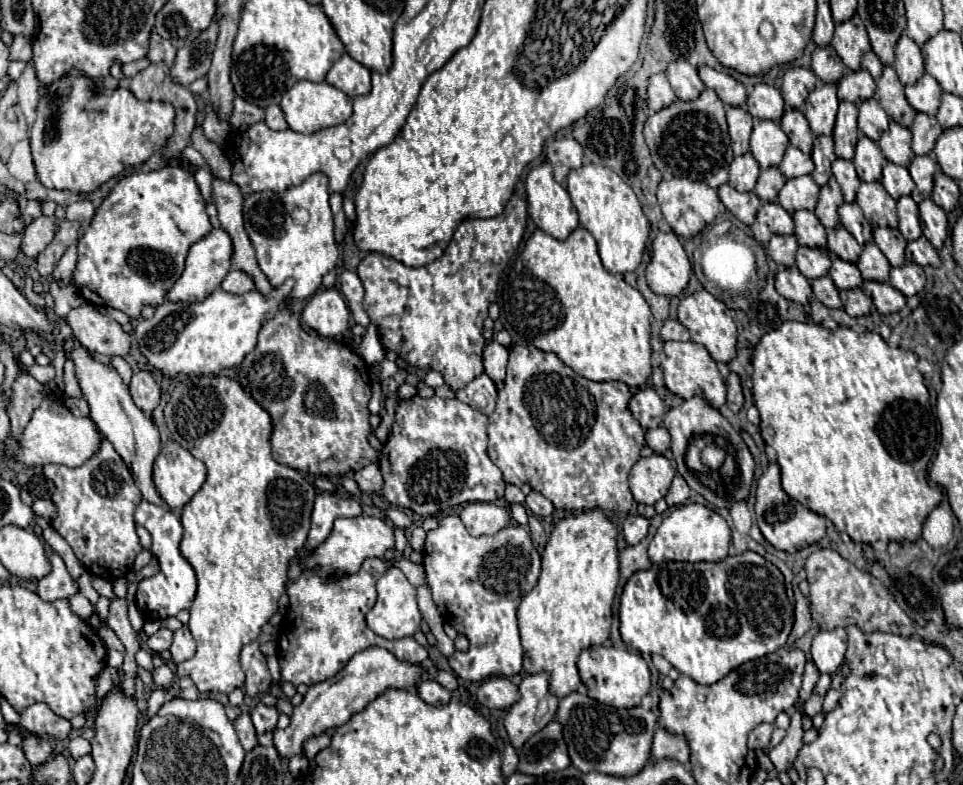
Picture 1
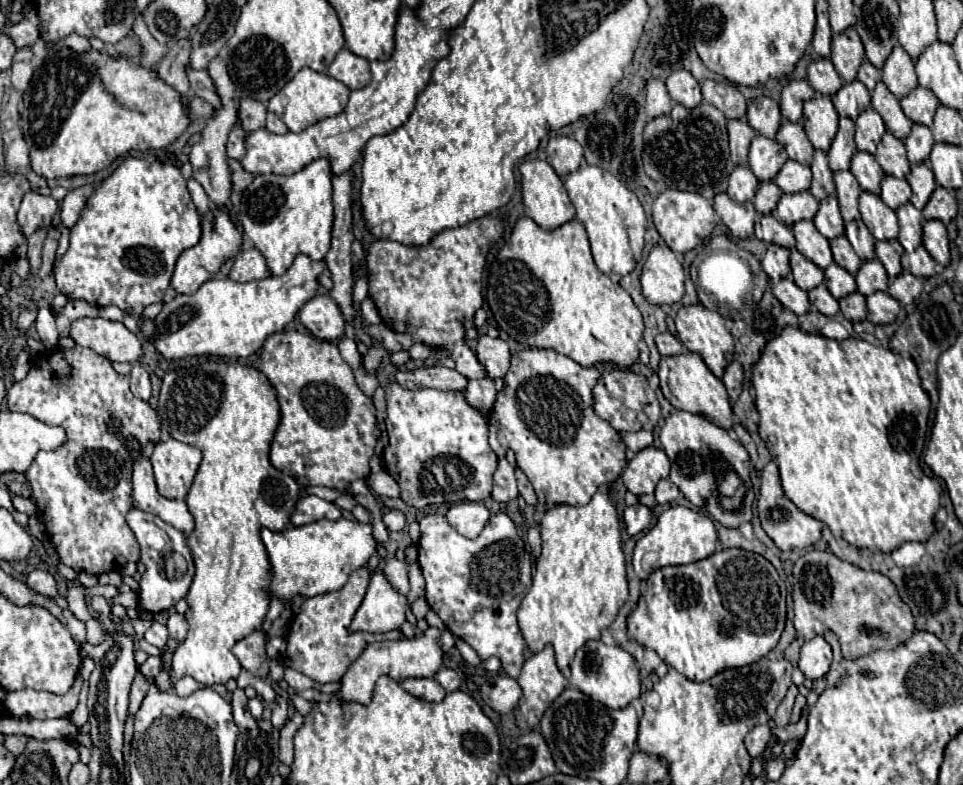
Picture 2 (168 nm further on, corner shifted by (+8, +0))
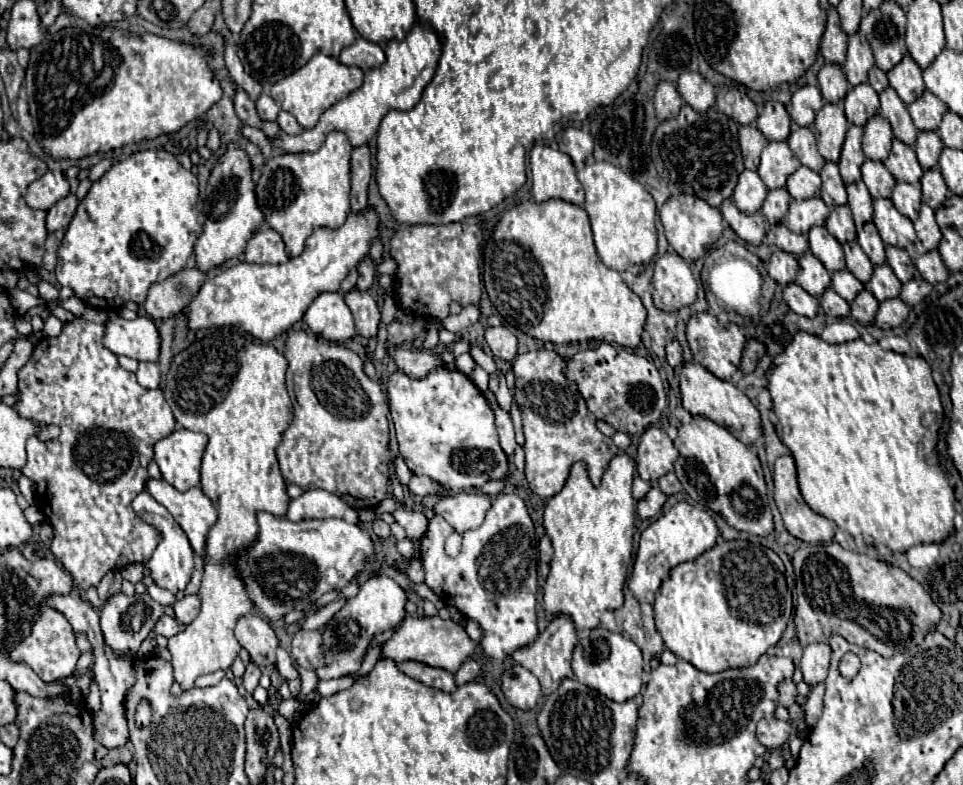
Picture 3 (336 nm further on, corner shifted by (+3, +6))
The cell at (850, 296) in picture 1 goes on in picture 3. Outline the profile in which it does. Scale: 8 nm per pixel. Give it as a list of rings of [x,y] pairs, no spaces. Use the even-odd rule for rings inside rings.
[[[863,290],[863,292],[859,292],[857,298],[851,302],[851,316],[853,316],[859,324],[869,326],[869,324],[873,324],[873,318],[875,318],[875,314],[877,314],[877,308],[879,308],[877,298],[875,298],[871,292]]]

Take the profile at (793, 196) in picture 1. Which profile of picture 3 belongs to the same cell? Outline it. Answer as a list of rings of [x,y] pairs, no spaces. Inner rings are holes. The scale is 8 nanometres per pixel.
[[[819,196],[807,200],[791,200],[787,212],[787,228],[793,232],[807,234],[811,226],[823,226],[827,220],[829,208]]]

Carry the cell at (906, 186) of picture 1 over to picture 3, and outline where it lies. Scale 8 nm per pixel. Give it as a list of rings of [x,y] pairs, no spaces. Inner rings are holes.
[[[897,182],[891,194],[891,202],[909,220],[917,220],[919,206],[921,206],[921,186],[909,182]]]

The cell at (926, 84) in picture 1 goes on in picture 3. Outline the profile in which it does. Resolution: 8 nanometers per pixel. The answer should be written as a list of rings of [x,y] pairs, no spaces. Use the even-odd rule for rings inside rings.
[[[925,90],[923,96],[919,96],[913,104],[909,104],[909,114],[919,130],[937,130],[945,110],[947,106],[929,90]]]

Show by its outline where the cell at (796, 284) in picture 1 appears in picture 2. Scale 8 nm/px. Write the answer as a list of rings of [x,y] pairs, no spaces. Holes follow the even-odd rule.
[[[782,278],[780,282],[776,282],[772,286],[774,296],[782,302],[782,306],[790,312],[794,312],[796,316],[802,316],[810,310],[810,300],[808,294],[804,290],[800,290],[792,278]]]

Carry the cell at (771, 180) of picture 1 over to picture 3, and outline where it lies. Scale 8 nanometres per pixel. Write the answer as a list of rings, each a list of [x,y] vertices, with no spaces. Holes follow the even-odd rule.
[[[775,188],[775,190],[769,190],[767,192],[767,198],[761,206],[761,212],[765,214],[765,218],[771,222],[771,224],[777,224],[777,222],[783,222],[785,214],[787,214],[787,204],[789,204],[791,196],[785,188]]]

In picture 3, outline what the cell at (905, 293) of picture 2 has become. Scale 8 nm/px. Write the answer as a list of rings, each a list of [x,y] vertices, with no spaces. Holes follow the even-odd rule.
[[[917,274],[913,280],[909,280],[909,282],[903,284],[899,298],[901,298],[905,304],[915,306],[915,304],[919,304],[931,290],[933,290],[933,286]]]

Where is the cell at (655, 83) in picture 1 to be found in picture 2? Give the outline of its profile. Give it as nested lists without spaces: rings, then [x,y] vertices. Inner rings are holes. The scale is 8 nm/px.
[[[652,78],[646,84],[646,112],[650,118],[658,118],[664,116],[672,110],[672,100],[670,94],[666,90],[664,80],[660,78]]]

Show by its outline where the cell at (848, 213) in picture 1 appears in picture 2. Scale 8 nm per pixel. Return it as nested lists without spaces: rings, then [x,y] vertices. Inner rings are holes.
[[[860,220],[846,224],[846,238],[850,240],[854,252],[860,256],[862,262],[874,258],[874,238]]]

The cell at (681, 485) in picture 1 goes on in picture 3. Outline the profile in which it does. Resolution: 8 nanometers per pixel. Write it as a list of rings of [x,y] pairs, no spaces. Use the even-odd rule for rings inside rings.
[[[669,472],[669,474],[661,476],[661,478],[657,480],[657,486],[659,486],[659,488],[661,488],[661,492],[665,492],[667,496],[681,492],[681,482],[677,480],[677,476],[675,476],[673,472]]]

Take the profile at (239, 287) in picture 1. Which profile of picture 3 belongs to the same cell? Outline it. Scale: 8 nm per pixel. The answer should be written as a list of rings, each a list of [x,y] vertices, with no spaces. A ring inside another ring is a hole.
[[[263,228],[255,232],[253,238],[247,242],[243,260],[249,264],[281,264],[289,258],[285,254],[285,244],[281,236],[271,228]]]

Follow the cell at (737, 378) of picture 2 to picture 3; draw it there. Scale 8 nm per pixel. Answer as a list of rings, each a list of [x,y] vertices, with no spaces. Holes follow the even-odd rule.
[[[749,340],[747,346],[745,346],[745,350],[743,350],[743,358],[741,358],[739,370],[741,370],[743,374],[753,372],[755,366],[757,366],[757,360],[759,360],[763,354],[765,354],[765,346],[763,346],[759,340]]]

